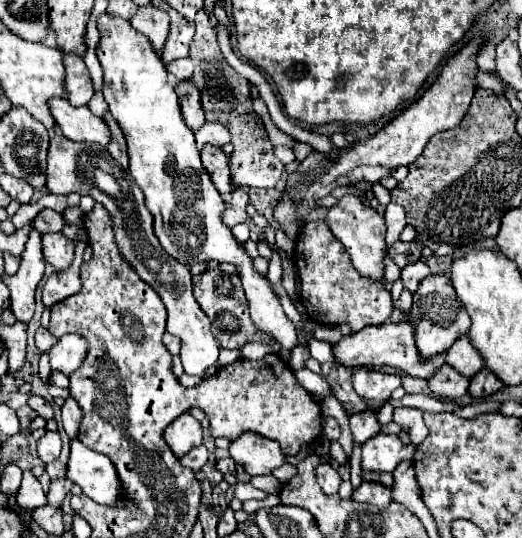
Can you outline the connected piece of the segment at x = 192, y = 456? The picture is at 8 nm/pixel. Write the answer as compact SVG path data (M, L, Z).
M200 445L200 447L192 449L190 453L186 453L184 457L180 457L180 463L182 463L184 467L192 469L194 473L200 471L200 467L202 467L206 461L208 461L208 451L206 451L204 445Z

